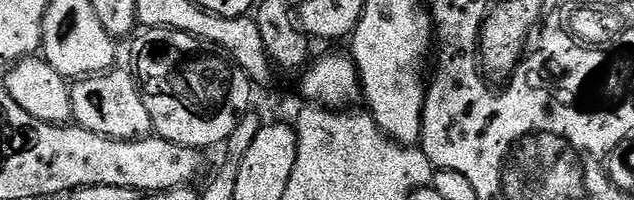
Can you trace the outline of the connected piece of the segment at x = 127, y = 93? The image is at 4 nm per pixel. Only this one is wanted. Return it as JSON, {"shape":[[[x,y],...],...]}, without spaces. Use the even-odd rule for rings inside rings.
{"shape":[[[110,69],[100,75],[90,75],[72,84],[72,122],[96,135],[106,135],[108,139],[144,139],[153,131],[151,113],[147,113],[147,105],[143,105],[141,88],[137,86],[136,78],[130,72],[128,75],[125,71],[117,70]]]}

